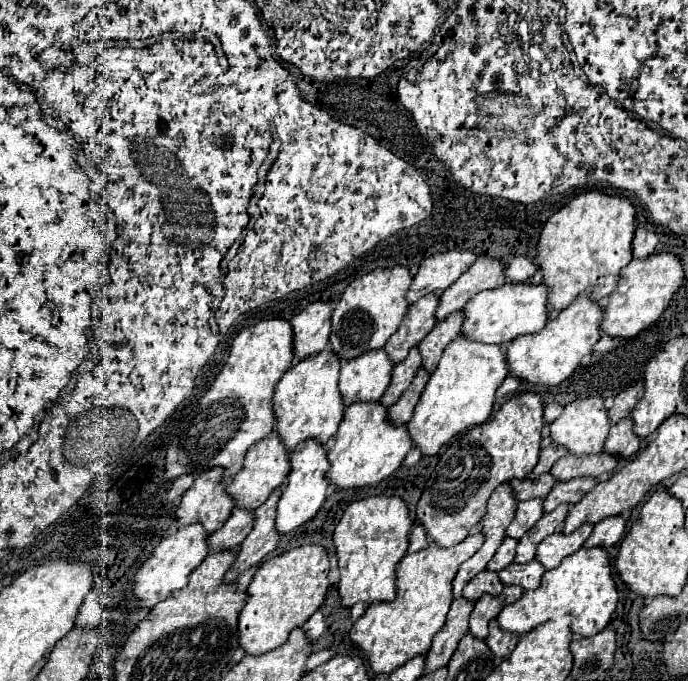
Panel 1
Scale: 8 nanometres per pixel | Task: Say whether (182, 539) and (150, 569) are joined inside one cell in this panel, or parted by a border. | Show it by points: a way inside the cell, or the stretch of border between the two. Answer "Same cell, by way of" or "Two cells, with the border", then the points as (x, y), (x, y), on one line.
Same cell, by way of (151, 575)

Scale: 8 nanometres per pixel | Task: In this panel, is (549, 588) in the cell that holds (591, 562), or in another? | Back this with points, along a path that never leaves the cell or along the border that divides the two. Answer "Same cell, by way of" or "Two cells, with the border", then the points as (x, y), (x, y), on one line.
Same cell, by way of (570, 571), (559, 582)

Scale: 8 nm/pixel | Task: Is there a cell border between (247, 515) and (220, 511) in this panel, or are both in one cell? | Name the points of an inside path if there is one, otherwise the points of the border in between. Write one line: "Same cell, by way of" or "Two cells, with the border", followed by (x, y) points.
Two cells, with the border (210, 535), (213, 534), (213, 532), (220, 530), (225, 525), (225, 522), (227, 522), (227, 520), (231, 517), (233, 508), (235, 508), (236, 505)

